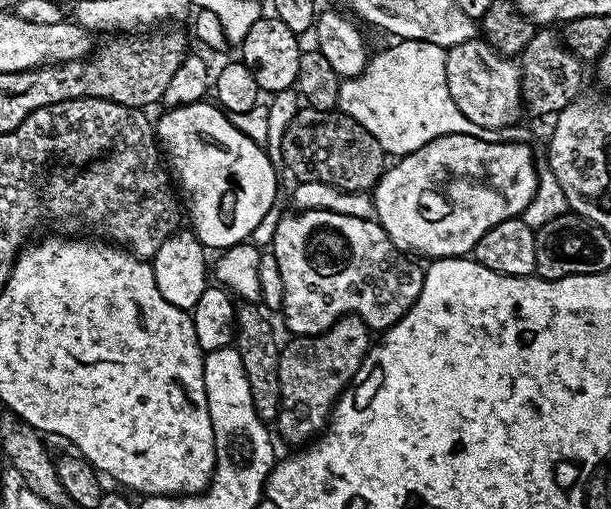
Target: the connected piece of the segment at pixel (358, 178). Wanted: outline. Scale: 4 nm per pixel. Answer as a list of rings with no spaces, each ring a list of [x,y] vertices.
[[[299,108],[284,131],[280,152],[298,181],[328,183],[353,193],[373,190],[388,168],[388,155],[375,137],[356,119],[334,109]]]

